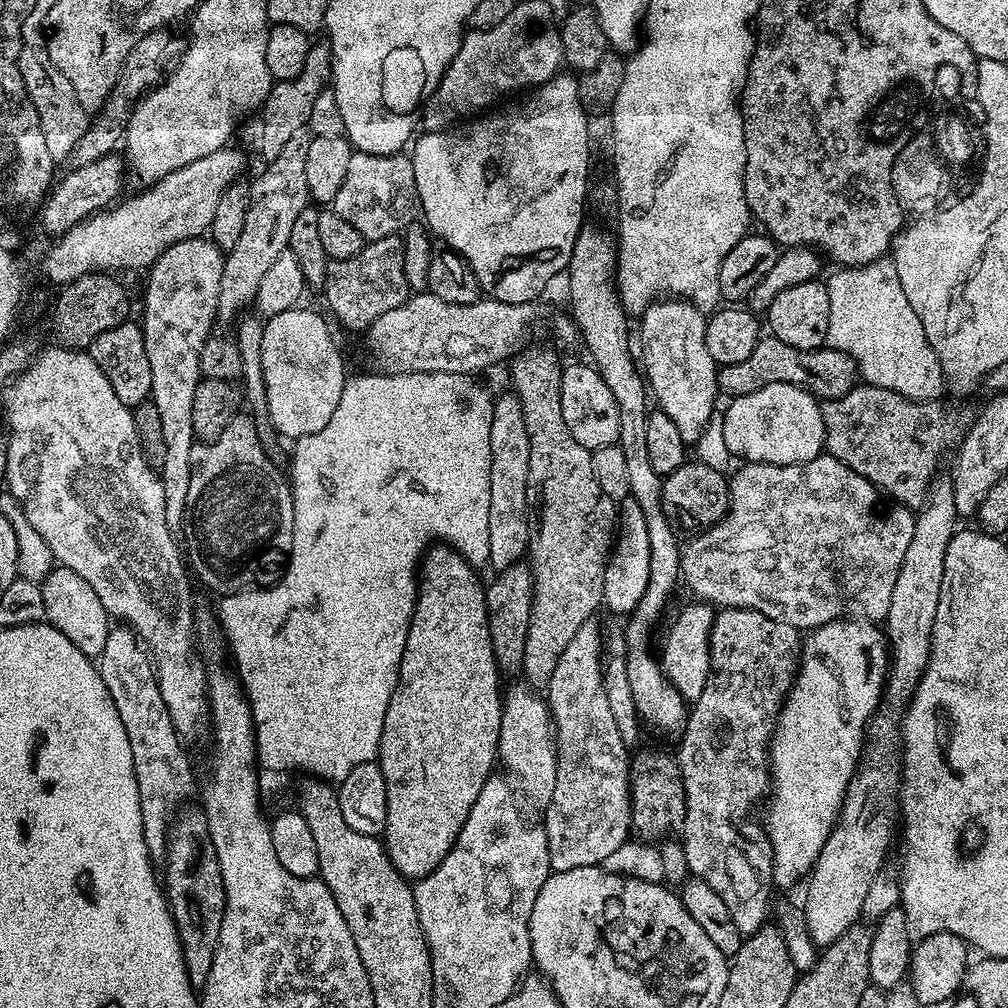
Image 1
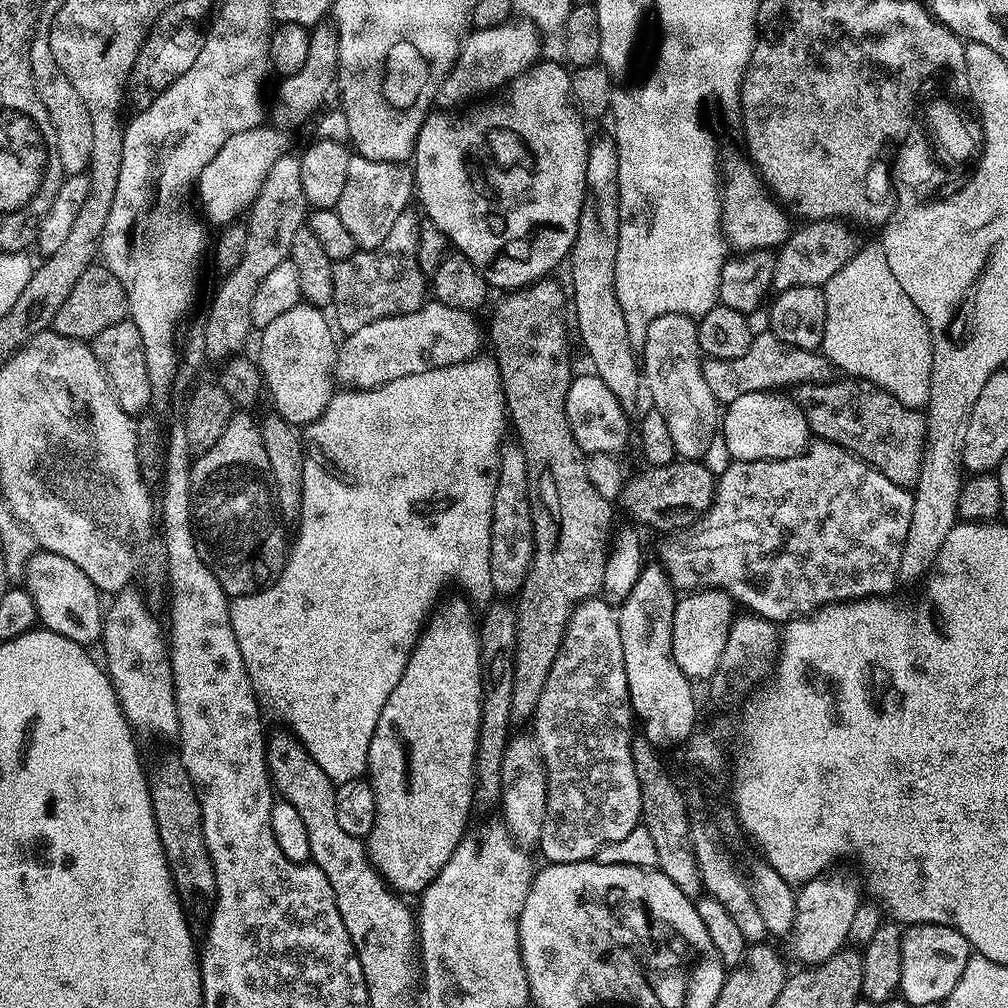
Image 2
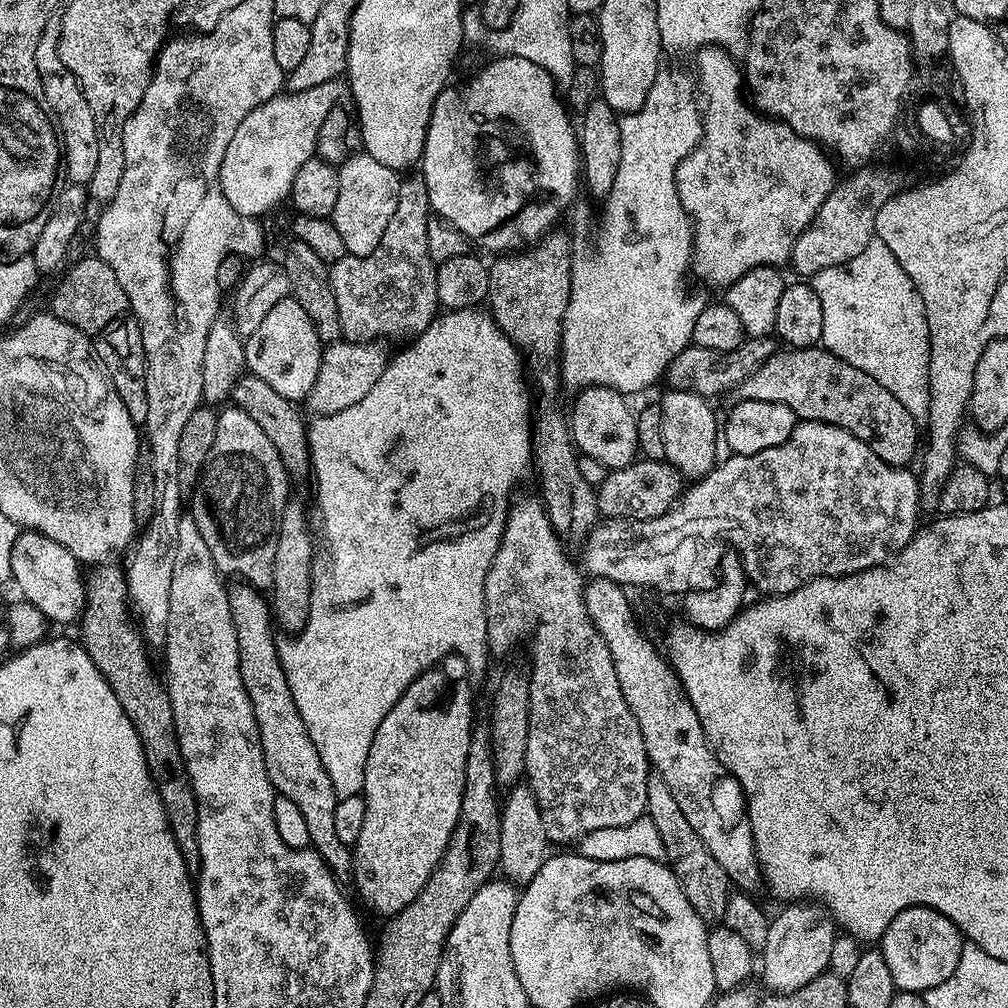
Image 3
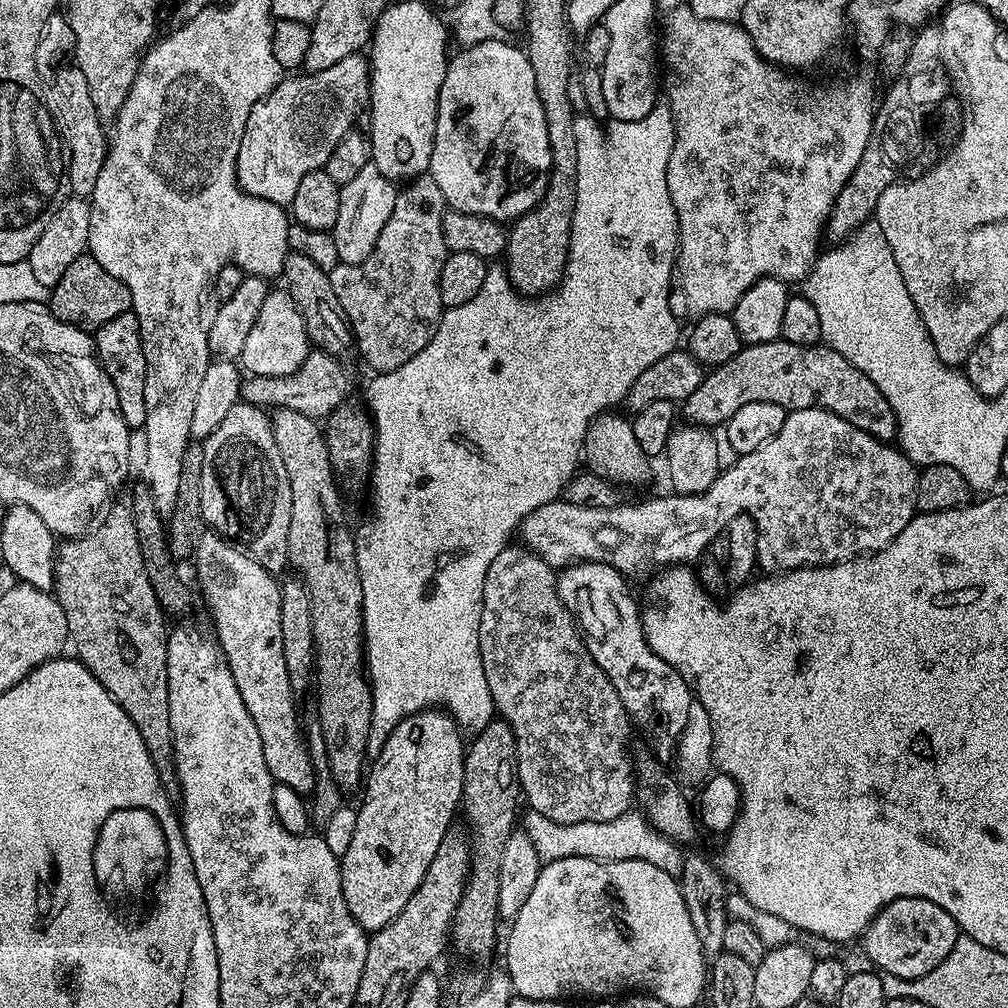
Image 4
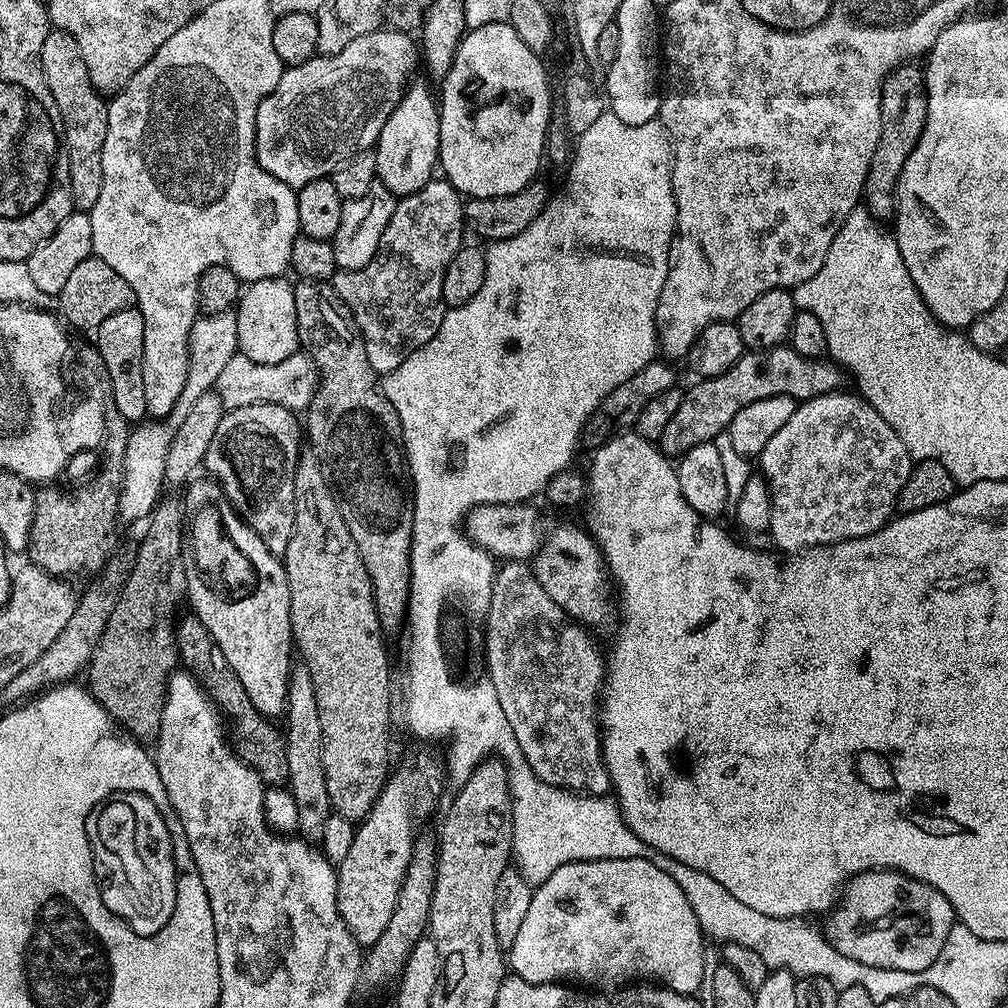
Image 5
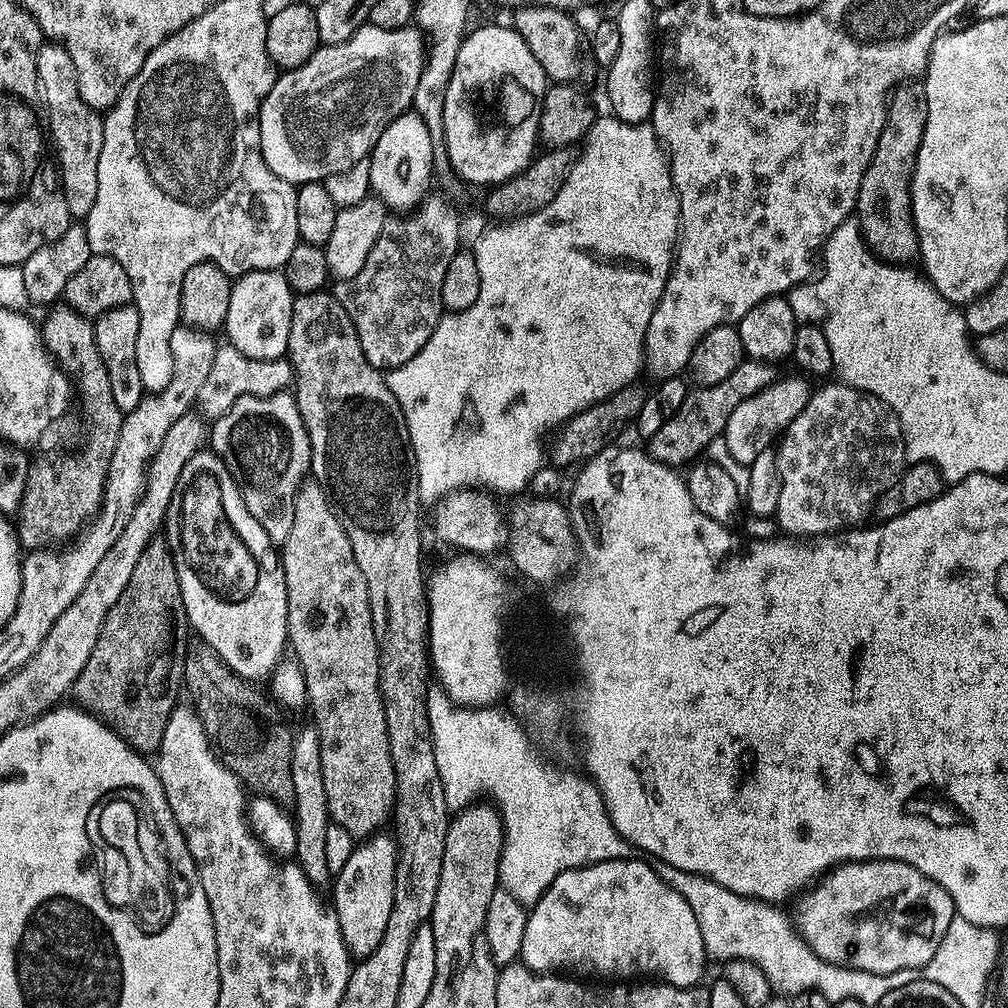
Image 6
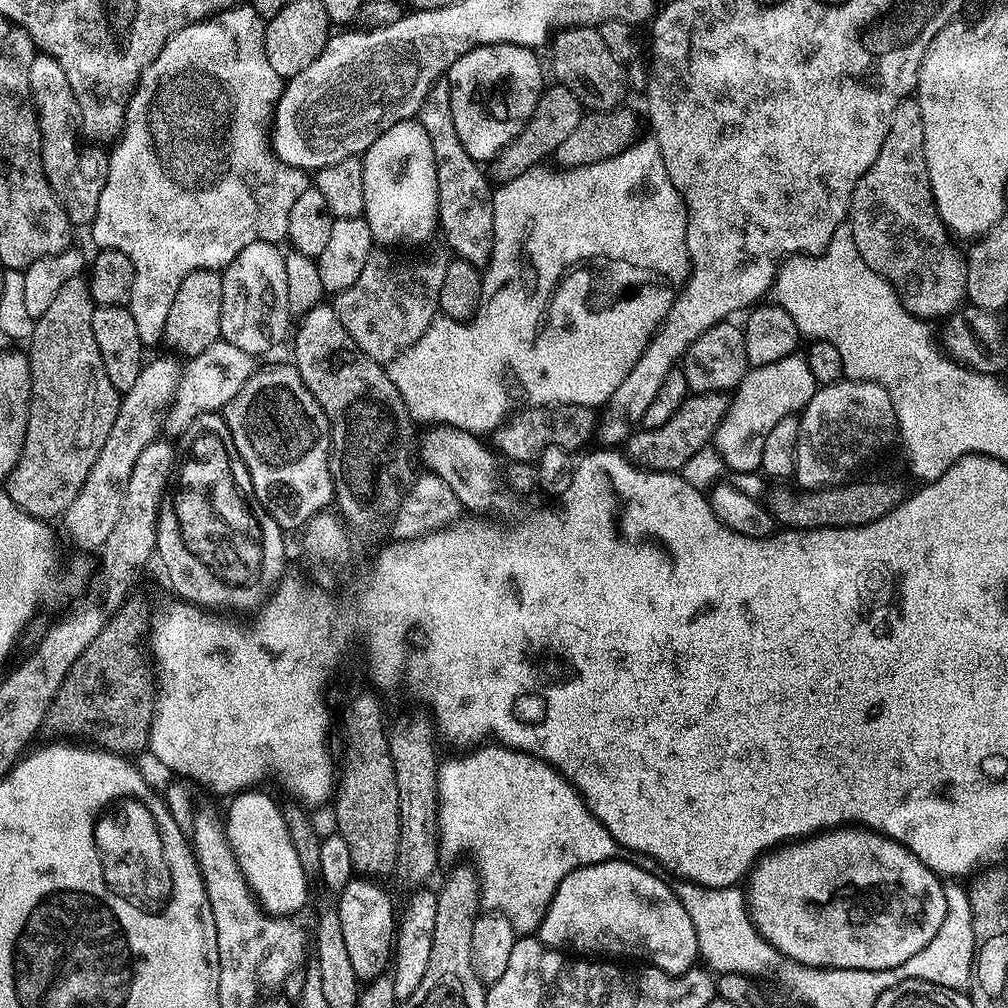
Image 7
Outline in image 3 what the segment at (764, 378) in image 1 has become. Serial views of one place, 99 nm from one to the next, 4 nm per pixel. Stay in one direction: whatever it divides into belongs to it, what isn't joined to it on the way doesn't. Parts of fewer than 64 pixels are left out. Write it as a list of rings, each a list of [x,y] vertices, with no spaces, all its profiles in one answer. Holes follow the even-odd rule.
[[[753,336],[745,339],[738,350],[719,352],[718,350],[706,350],[702,346],[692,344],[676,355],[670,363],[670,376],[672,374],[673,389],[682,392],[693,392],[705,398],[720,396],[723,392],[739,389],[746,377],[754,374],[762,362],[769,360],[773,352],[777,351],[778,344],[772,336]]]

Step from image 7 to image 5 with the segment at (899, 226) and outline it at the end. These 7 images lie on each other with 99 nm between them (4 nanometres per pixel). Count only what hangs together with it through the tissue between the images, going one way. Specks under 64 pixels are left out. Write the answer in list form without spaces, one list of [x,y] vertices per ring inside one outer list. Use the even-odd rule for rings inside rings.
[[[901,64],[887,76],[882,94],[882,134],[878,138],[878,150],[870,162],[870,170],[864,183],[863,207],[871,216],[891,217],[896,210],[896,184],[900,181],[902,166],[916,148],[918,138],[924,133],[928,117],[928,93],[924,89],[923,71],[916,64]]]

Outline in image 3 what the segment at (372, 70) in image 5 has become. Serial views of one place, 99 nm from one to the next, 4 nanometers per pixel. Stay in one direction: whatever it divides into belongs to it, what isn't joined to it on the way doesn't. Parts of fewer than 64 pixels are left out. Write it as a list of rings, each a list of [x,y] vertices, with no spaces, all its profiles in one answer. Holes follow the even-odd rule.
[[[340,80],[322,82],[322,86],[310,86],[310,90],[301,92],[284,90],[242,118],[220,167],[220,189],[238,214],[264,218],[271,208],[291,197],[294,174],[316,156],[318,130],[322,130],[326,114],[338,107],[343,96],[345,99],[346,88]]]

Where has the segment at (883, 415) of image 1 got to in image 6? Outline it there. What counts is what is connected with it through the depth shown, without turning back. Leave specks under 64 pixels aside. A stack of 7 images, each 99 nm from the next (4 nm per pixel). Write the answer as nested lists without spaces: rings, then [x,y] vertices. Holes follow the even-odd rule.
[[[745,358],[738,370],[734,370],[734,374],[727,378],[722,378],[722,382],[714,382],[714,386],[693,387],[686,394],[678,414],[674,414],[674,418],[670,418],[670,422],[666,422],[666,426],[662,426],[658,434],[647,437],[648,455],[674,469],[679,469],[680,464],[691,465],[705,451],[709,442],[723,436],[726,422],[730,422],[730,414],[738,410],[740,403],[748,396],[760,392],[770,382],[768,368],[765,361]]]

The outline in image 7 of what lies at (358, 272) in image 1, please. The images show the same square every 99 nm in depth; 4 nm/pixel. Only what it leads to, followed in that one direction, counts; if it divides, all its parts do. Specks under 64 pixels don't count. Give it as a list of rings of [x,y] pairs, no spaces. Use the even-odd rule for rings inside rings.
[[[373,250],[362,266],[362,274],[346,290],[335,293],[332,308],[342,326],[358,342],[358,346],[379,364],[387,365],[398,354],[405,352],[436,320],[440,312],[442,277],[448,260],[428,256],[425,260],[407,260],[404,256],[391,256],[388,250]]]

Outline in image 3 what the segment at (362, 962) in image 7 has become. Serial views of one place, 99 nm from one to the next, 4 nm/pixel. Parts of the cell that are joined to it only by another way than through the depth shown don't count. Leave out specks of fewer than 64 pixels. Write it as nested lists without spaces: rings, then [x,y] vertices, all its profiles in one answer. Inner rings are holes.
[[[425,670],[394,702],[394,706],[382,718],[370,746],[364,771],[366,818],[358,842],[351,845],[352,875],[356,880],[356,892],[368,908],[391,918],[401,912],[426,886],[432,872],[438,866],[450,834],[458,822],[458,810],[462,810],[462,790],[466,758],[470,754],[472,737],[472,692],[464,684],[451,680],[441,670]]]

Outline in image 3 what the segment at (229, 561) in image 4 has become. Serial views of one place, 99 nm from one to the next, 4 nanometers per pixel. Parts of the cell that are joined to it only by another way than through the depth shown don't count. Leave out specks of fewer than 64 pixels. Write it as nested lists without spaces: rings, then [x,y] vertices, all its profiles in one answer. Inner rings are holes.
[[[240,582],[237,585],[236,589],[233,587],[229,591],[228,601],[238,638],[242,686],[246,686],[246,694],[254,710],[254,722],[258,722],[266,774],[277,793],[290,798],[290,802],[294,802],[294,806],[298,806],[299,812],[304,815],[312,851],[320,855],[322,862],[326,862],[333,876],[351,877],[351,847],[342,842],[338,834],[334,834],[334,806],[338,798],[334,794],[330,774],[326,774],[326,766],[322,766],[318,746],[314,746],[306,730],[306,722],[302,722],[302,714],[298,714],[298,706],[294,706],[294,698],[290,694],[290,686],[276,649],[278,636],[272,633],[274,616],[269,601],[265,597],[263,600],[260,597],[263,595],[251,584]]]

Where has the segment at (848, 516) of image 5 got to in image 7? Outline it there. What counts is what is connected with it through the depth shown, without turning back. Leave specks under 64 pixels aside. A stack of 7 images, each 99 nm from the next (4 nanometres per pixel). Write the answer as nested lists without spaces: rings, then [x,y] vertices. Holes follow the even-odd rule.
[[[847,378],[817,387],[814,398],[804,406],[798,416],[800,429],[796,442],[796,470],[794,480],[804,490],[821,490],[838,488],[849,483],[867,464],[884,456],[892,447],[897,447],[900,435],[900,423],[894,414],[894,402],[890,402],[890,394],[882,386],[865,380],[849,380]]]

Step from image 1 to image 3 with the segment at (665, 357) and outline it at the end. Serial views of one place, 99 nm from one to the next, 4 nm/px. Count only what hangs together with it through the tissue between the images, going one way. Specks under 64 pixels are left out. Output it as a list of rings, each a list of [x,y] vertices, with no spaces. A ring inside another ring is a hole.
[[[668,390],[664,397],[658,400],[662,410],[662,446],[664,460],[671,464],[685,481],[695,482],[716,467],[715,436],[718,420],[712,413],[712,408],[705,397],[693,392]]]

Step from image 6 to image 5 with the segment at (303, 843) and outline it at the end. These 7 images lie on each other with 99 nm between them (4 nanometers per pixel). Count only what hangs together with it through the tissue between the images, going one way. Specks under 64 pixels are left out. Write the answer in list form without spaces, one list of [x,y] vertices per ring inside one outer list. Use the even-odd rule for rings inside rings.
[[[303,662],[297,663],[292,671],[288,673],[288,707],[286,709],[286,721],[288,725],[282,728],[284,741],[286,742],[286,766],[288,767],[287,789],[291,792],[294,802],[298,805],[298,832],[303,839],[309,842],[319,842],[322,838],[322,828],[326,826],[326,818],[333,815],[332,799],[326,790],[326,770],[322,770],[322,721],[318,718],[318,698],[314,698],[314,678],[310,678],[310,670]]]

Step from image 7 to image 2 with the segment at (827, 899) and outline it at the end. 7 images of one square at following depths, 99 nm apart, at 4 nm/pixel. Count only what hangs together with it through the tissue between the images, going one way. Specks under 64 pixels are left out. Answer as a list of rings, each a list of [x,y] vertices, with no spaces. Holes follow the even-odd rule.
[[[909,924],[900,938],[900,954],[902,978],[899,995],[910,1006],[939,1005],[948,997],[950,990],[958,986],[958,978],[962,978],[962,970],[966,970],[970,949],[966,938],[962,938],[956,928],[945,924]]]

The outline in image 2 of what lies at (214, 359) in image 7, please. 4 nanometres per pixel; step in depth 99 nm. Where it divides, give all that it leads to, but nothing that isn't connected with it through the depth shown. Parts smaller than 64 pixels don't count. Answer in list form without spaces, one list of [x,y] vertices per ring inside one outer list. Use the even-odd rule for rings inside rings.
[[[426,302],[418,310],[401,316],[378,318],[362,330],[347,333],[336,349],[334,380],[348,390],[377,388],[380,384],[424,372],[427,368],[445,368],[473,357],[480,349],[477,317],[454,306]]]

